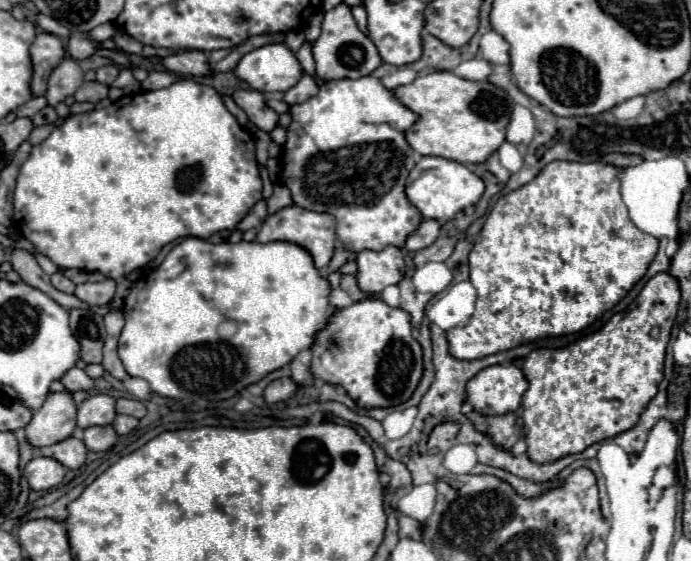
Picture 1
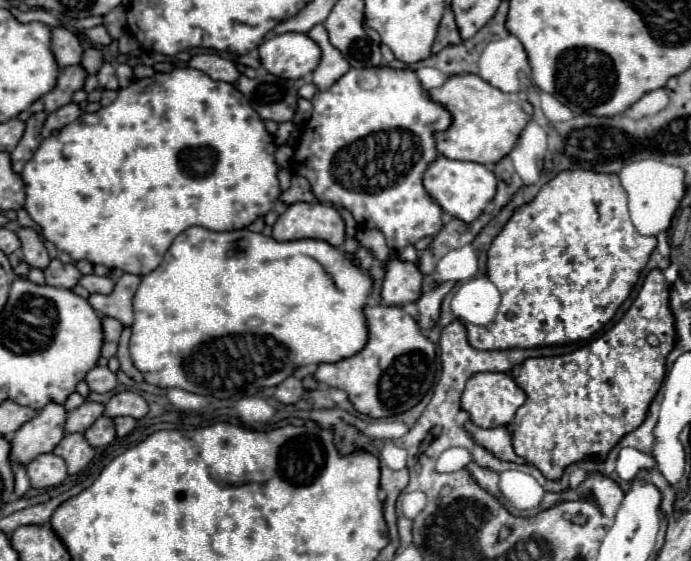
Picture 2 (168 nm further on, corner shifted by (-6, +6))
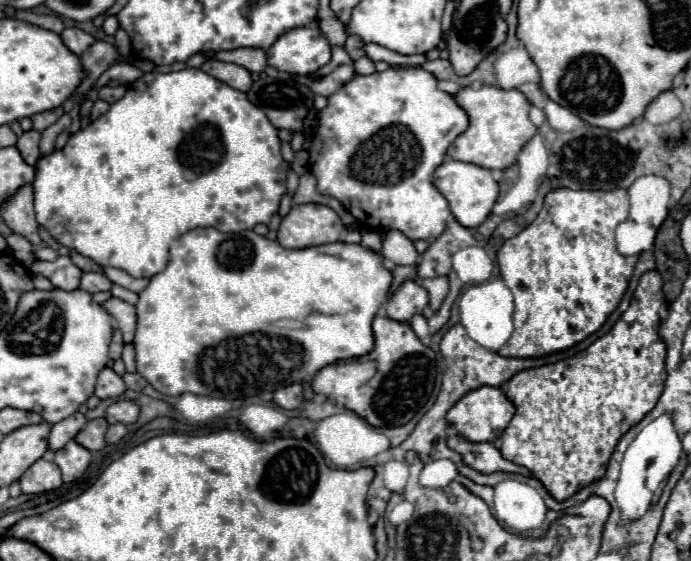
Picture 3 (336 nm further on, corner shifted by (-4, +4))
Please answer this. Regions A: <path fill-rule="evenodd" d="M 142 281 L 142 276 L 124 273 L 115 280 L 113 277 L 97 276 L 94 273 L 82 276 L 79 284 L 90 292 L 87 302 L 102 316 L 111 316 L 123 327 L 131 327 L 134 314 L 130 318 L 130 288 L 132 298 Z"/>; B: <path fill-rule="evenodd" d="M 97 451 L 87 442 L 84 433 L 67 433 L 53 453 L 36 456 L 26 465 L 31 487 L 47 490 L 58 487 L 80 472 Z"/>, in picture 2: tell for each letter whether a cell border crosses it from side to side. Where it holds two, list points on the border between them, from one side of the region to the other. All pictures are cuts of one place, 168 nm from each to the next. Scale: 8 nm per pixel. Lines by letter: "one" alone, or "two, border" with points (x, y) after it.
A: two, border (116, 280), (109, 293), (92, 292), (90, 294)
B: two, border (53, 453), (59, 455), (64, 460), (67, 473), (70, 476)

